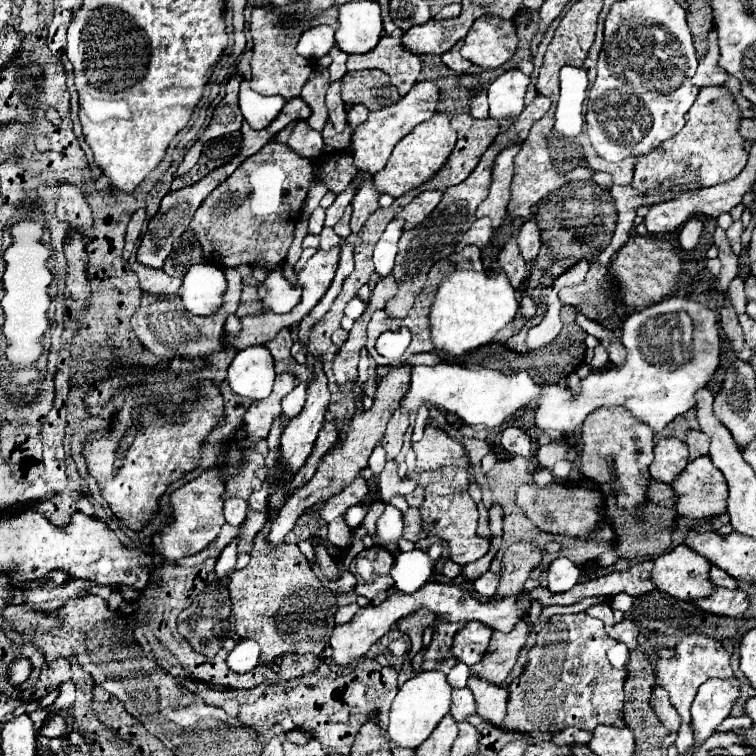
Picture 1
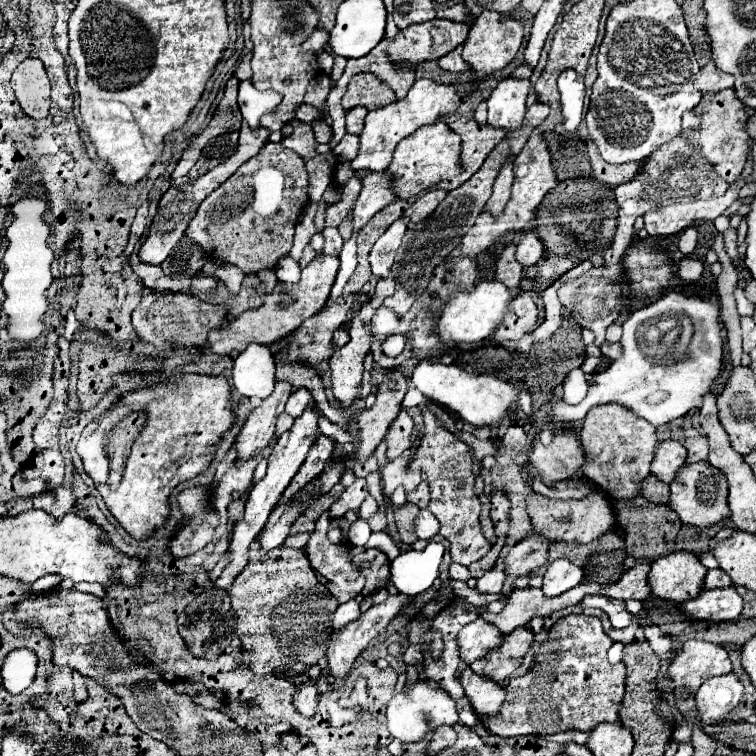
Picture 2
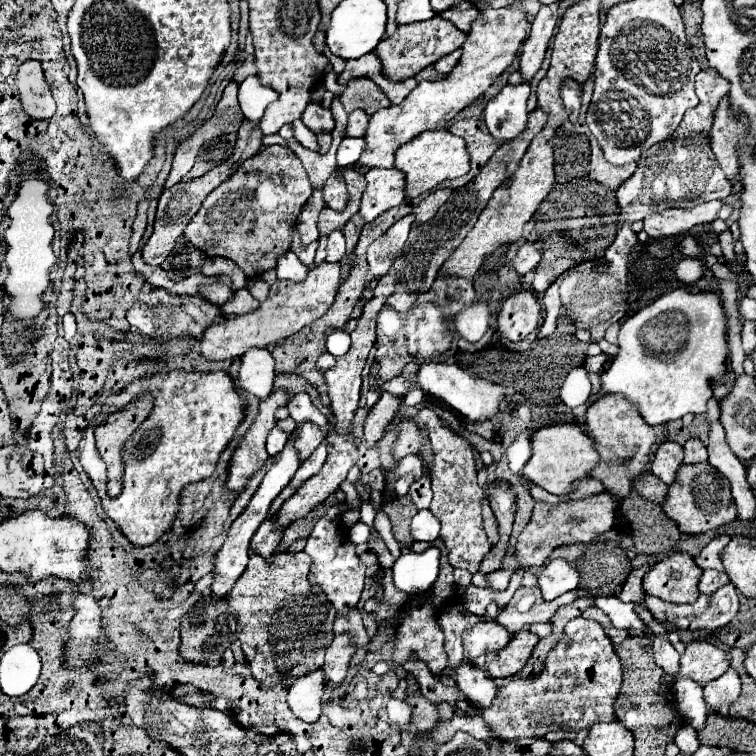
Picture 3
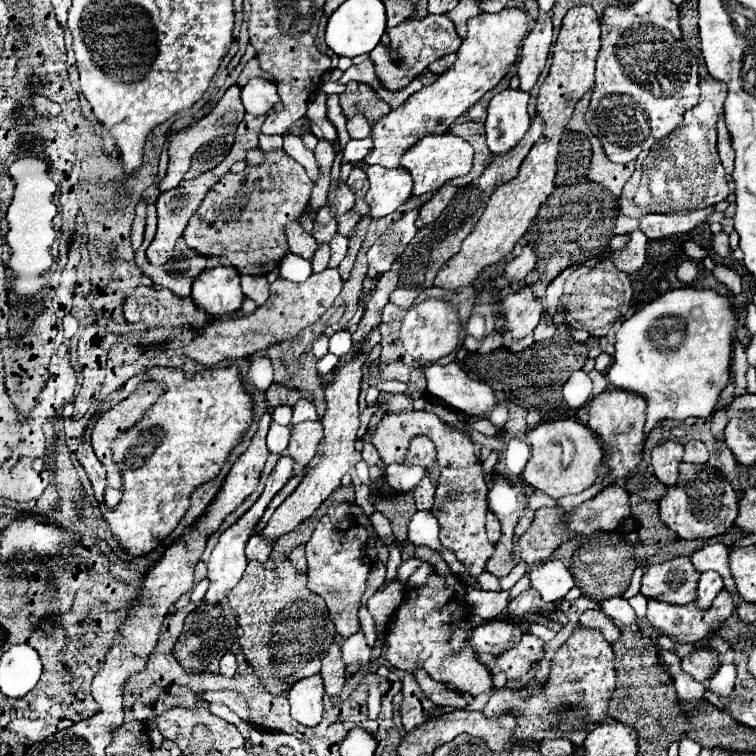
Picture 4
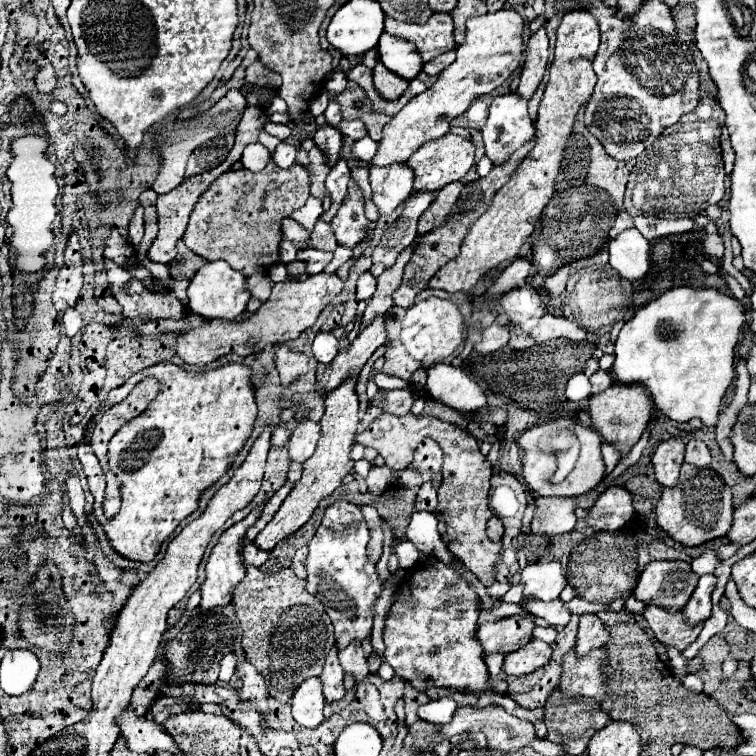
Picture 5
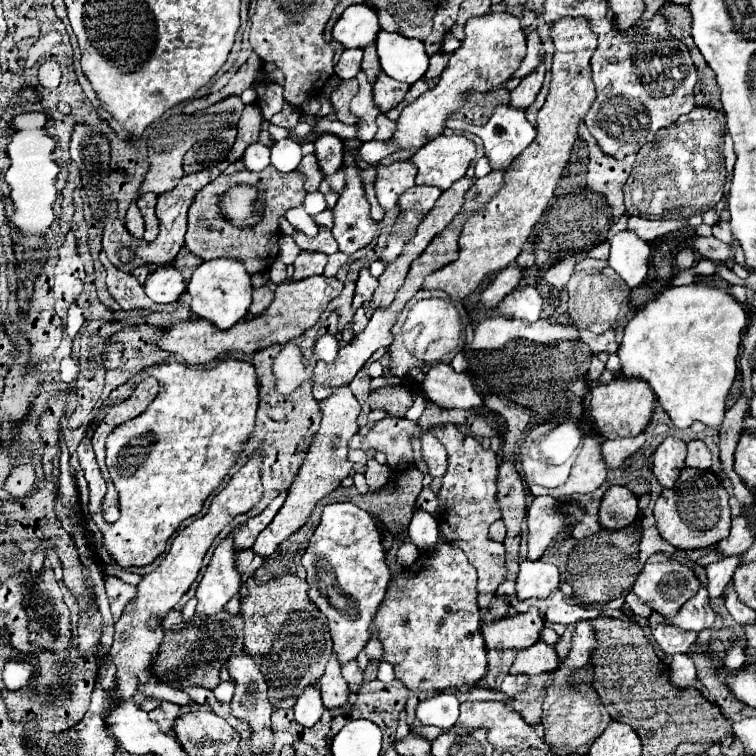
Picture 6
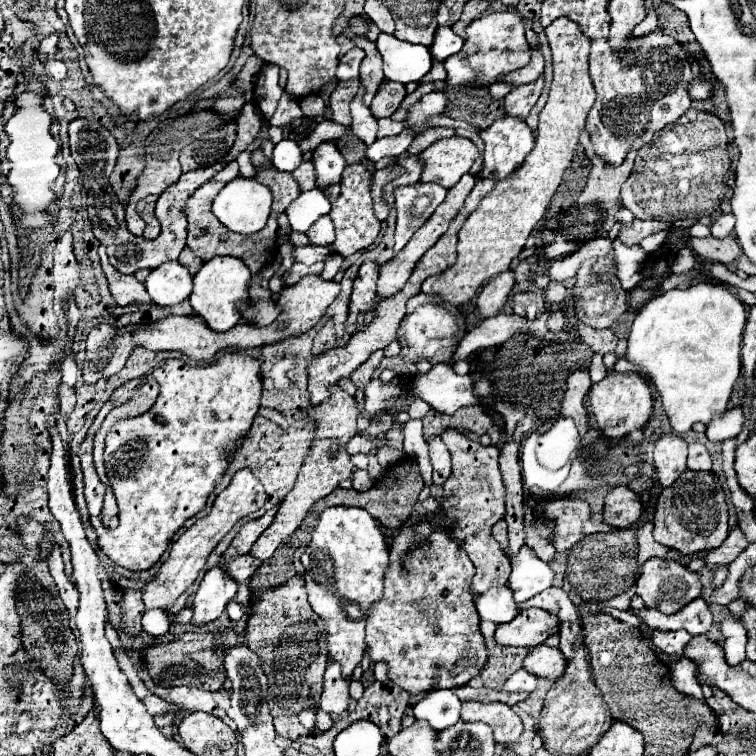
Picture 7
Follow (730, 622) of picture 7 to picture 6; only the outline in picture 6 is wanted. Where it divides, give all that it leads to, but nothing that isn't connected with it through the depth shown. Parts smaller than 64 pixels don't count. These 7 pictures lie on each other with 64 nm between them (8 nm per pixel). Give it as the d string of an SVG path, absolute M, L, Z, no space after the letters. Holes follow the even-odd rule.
M734 644L734 646L728 650L726 658L724 658L724 668L730 670L730 672L738 672L738 670L742 668L744 660L746 660L746 658L744 658L744 648L742 648L740 644Z

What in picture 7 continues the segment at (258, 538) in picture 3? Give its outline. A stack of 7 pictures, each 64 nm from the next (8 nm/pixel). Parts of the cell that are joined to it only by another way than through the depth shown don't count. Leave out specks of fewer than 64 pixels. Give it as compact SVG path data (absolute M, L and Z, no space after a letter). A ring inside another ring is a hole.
M242 554L242 556L236 556L232 558L230 562L226 562L226 570L232 578L236 578L238 582L246 582L254 572L256 568L260 566L262 562L250 554Z

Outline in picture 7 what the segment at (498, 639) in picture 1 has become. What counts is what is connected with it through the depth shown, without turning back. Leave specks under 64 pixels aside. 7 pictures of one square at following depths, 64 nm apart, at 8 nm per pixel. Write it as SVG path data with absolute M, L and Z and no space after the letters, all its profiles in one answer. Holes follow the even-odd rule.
M540 644L526 654L522 668L534 676L556 680L558 676L562 676L564 664L566 664L566 658L558 648L550 648L546 644Z

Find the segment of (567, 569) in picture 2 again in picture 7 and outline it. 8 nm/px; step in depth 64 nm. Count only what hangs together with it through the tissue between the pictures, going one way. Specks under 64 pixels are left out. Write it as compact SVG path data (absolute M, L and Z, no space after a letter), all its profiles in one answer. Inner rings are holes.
M522 546L518 556L512 558L510 586L516 602L524 602L554 584L552 568L530 552L528 546Z

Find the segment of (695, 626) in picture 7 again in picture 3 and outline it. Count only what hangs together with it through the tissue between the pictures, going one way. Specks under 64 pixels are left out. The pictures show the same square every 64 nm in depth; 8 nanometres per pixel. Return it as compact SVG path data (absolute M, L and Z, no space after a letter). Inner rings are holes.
M704 570L702 578L700 578L700 586L698 586L698 590L700 590L700 592L704 592L704 594L712 594L712 592L716 592L718 588L726 586L728 582L730 582L730 578L728 578L728 574L726 574L726 572Z

